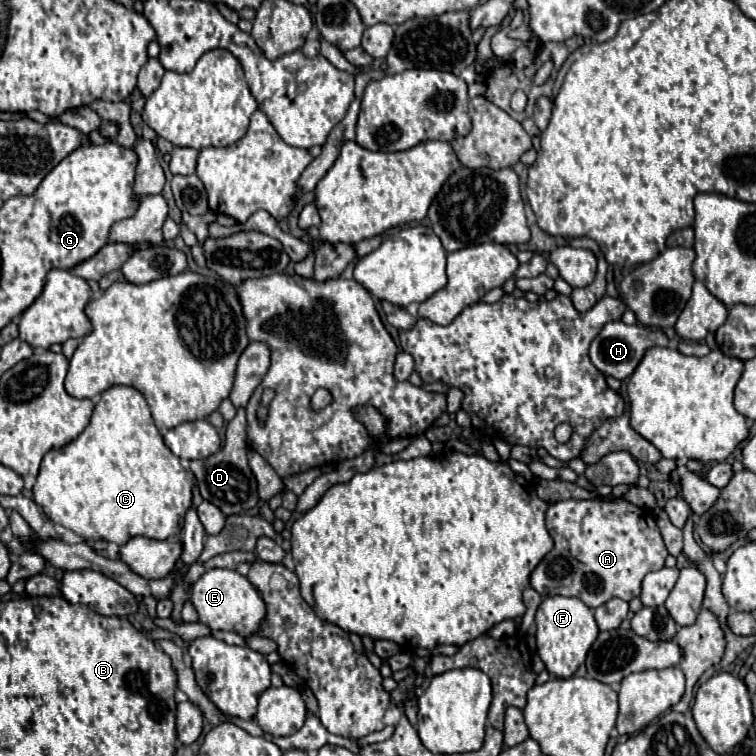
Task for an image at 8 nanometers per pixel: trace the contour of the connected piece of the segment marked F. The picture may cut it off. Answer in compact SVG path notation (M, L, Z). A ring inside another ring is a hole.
M546 597L538 605L536 611L536 647L538 655L546 665L546 671L552 677L572 677L576 669L584 663L584 657L598 637L598 625L594 619L594 611L586 607L576 597Z

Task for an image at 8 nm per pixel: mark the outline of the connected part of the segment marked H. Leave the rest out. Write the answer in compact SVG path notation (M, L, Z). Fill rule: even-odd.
M612 321L612 323L604 325L604 329L594 337L594 341L590 345L590 359L592 359L592 365L602 375L622 381L632 375L632 369L636 369L636 365L640 363L640 357L644 357L646 349L650 349L654 345L662 345L662 347L668 345L668 339L662 331L644 327L640 323L626 325L624 321Z

